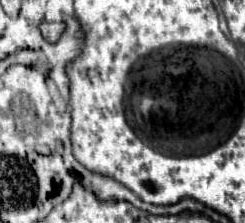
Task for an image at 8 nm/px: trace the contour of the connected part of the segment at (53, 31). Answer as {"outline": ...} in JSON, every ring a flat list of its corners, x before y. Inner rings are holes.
{"outline":[[41,23,41,31,43,31,43,37,47,39,47,41,55,41,55,39,59,39,59,35,63,33,63,23]]}

